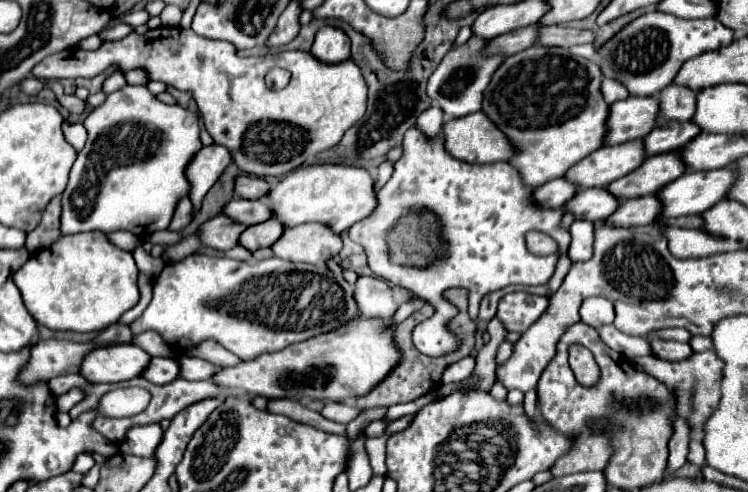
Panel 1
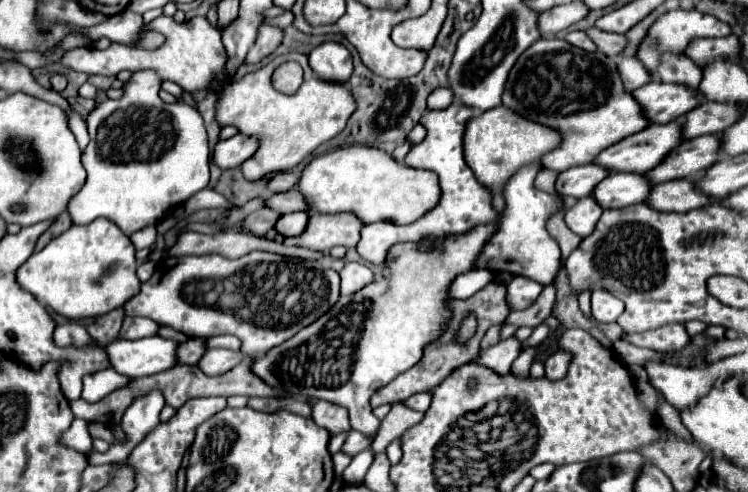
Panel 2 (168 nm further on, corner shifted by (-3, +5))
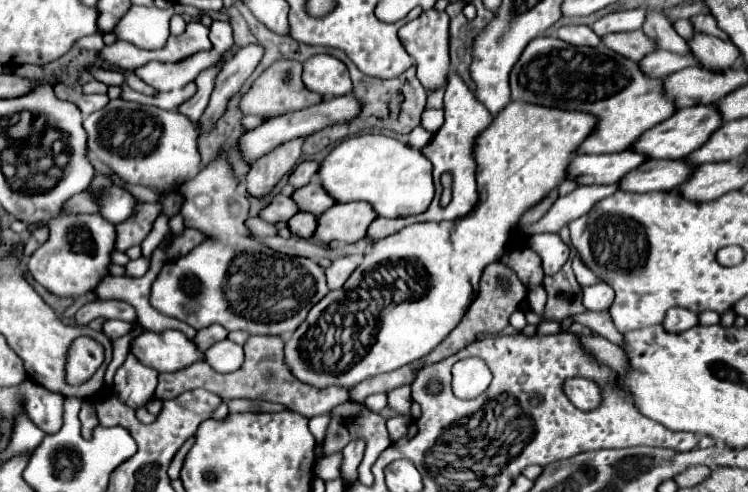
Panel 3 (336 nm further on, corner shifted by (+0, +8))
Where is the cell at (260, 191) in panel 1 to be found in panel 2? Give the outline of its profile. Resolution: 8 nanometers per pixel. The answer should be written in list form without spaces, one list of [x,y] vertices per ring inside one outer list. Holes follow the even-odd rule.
[[[279,172],[275,174],[269,182],[267,182],[267,190],[277,194],[277,192],[287,192],[291,190],[299,180],[299,174],[293,174],[293,172]]]

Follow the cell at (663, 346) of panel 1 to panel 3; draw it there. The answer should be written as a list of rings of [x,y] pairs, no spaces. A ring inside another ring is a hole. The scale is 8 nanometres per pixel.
[[[672,307],[666,317],[664,317],[664,329],[670,333],[682,333],[694,325],[698,325],[698,315],[694,311],[682,309],[682,307]]]

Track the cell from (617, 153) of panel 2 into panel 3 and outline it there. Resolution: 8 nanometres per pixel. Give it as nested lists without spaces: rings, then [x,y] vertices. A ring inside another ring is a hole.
[[[696,105],[690,109],[678,109],[670,119],[646,131],[646,135],[642,135],[632,149],[648,155],[650,159],[684,159],[692,151],[702,147],[702,143],[706,143],[704,139],[710,137],[720,125],[722,125],[722,117],[716,105]]]

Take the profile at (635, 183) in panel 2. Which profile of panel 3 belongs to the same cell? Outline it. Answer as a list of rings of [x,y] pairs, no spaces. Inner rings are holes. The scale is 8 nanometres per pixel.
[[[650,159],[642,167],[630,171],[622,181],[620,187],[632,193],[648,193],[648,191],[672,191],[678,185],[686,183],[694,171],[694,165],[686,159],[670,161],[670,159]]]

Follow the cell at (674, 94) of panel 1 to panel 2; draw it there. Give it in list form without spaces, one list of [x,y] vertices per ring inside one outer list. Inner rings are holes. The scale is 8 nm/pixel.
[[[667,54],[661,60],[661,66],[657,72],[663,82],[677,82],[691,90],[697,90],[701,78],[703,78],[703,72],[685,54],[681,54],[681,56]]]

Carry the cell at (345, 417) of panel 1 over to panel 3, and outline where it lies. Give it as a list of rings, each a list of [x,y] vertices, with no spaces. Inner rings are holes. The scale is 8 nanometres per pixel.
[[[330,413],[318,415],[318,417],[312,417],[310,419],[310,431],[316,435],[316,439],[324,439],[324,433],[326,433],[326,425],[328,423],[330,423]]]

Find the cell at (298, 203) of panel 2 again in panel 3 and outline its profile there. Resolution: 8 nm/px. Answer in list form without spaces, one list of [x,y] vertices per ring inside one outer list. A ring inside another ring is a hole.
[[[310,181],[308,185],[296,189],[292,195],[294,201],[298,203],[300,211],[308,211],[314,215],[322,215],[326,209],[330,209],[336,201],[326,193],[326,189],[320,185],[320,181]]]

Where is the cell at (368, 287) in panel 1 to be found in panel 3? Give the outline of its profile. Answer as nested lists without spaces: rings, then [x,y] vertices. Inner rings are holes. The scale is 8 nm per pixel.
[[[340,257],[334,259],[332,265],[326,269],[326,281],[330,289],[338,289],[346,283],[346,279],[350,277],[350,273],[354,271],[354,267],[358,267],[358,263],[350,257]]]

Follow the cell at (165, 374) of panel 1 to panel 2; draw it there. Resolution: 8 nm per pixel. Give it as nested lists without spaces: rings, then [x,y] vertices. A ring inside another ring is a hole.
[[[189,338],[187,342],[177,346],[177,364],[197,364],[199,358],[205,354],[205,344],[201,338]]]

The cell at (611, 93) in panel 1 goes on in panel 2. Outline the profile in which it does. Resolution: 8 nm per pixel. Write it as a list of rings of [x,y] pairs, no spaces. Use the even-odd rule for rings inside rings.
[[[625,56],[617,64],[617,70],[625,84],[625,90],[629,90],[629,92],[651,82],[651,74],[647,70],[643,70],[643,64],[639,64],[639,60],[635,60],[633,56]]]

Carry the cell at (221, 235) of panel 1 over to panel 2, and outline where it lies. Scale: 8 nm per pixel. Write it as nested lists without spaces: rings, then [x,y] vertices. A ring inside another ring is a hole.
[[[261,208],[261,210],[253,212],[253,214],[249,214],[243,220],[241,228],[247,230],[247,232],[251,232],[251,234],[255,234],[255,236],[265,236],[275,226],[277,218],[279,218],[277,212],[273,212],[269,208]]]

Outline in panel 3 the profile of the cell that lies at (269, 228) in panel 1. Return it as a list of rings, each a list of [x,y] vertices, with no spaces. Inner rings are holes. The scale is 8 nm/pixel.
[[[300,211],[300,213],[296,213],[296,215],[288,221],[288,225],[290,225],[292,235],[302,237],[302,239],[310,239],[310,237],[314,235],[316,227],[318,227],[318,217],[312,215],[312,213],[302,213],[302,211]]]

